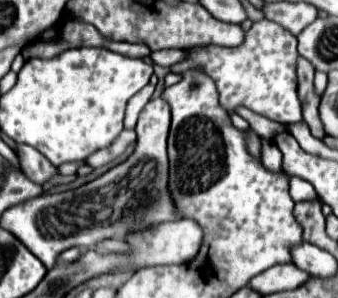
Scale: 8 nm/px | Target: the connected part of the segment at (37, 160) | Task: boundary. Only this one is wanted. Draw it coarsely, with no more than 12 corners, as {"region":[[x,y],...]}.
{"region":[[18,145],[22,173],[42,185],[56,167],[30,145]]}

